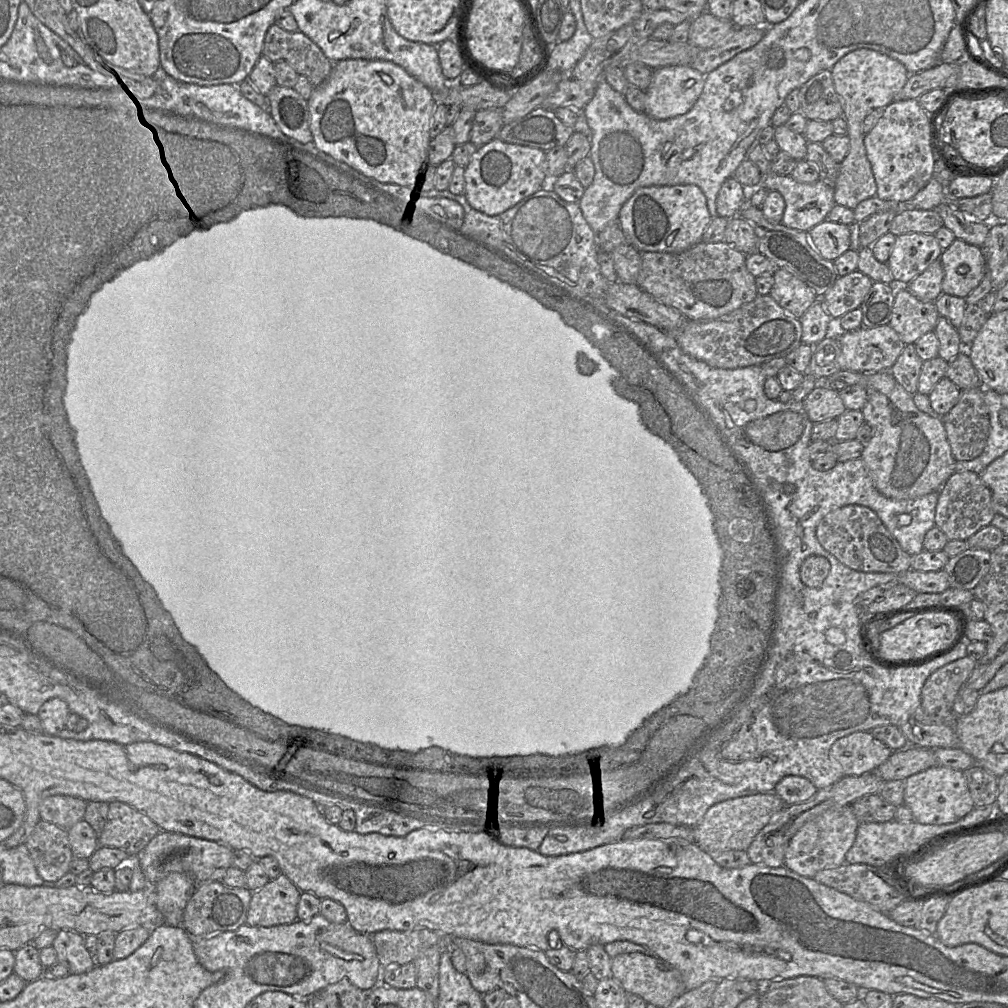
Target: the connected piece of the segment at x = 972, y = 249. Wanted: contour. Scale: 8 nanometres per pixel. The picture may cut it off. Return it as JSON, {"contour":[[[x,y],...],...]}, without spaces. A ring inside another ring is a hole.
{"contour":[[[955,239],[940,255],[944,270],[942,292],[966,298],[986,275],[984,250]]]}

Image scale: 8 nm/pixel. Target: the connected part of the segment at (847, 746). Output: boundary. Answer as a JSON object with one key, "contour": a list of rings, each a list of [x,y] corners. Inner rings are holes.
{"contour":[[[868,731],[853,732],[836,740],[831,756],[842,767],[845,776],[859,776],[875,770],[893,753]]]}

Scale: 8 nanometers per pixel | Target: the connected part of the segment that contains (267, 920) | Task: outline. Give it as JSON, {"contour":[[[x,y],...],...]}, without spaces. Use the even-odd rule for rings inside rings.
{"contour":[[[281,873],[252,892],[246,924],[271,927],[296,921],[301,893],[297,886]]]}

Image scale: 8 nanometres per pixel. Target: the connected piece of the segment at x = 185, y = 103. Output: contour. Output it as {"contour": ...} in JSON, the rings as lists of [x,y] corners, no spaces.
{"contour":[[[161,67],[152,77],[156,82],[155,92],[150,96],[134,96],[134,105],[147,106],[154,110],[160,110],[184,117],[193,117],[215,125],[238,128],[251,133],[260,134],[319,156],[319,150],[312,145],[312,141],[302,143],[284,134],[277,126],[269,111],[262,109],[245,98],[236,85],[219,84],[202,86],[186,83],[176,80],[167,74]]]}

